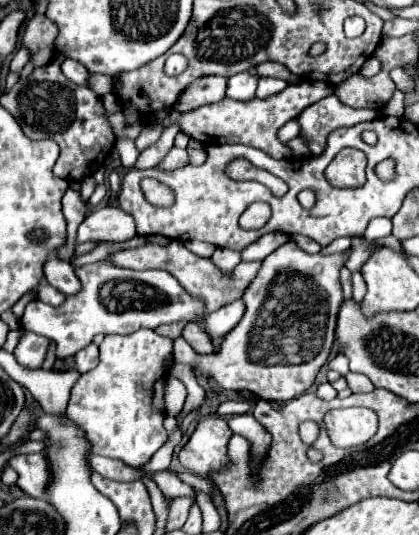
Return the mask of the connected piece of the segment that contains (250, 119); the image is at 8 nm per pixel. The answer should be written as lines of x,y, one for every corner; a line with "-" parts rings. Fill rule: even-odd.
302,81
300,85
288,85
284,91
280,91
278,95
268,97
268,99
252,99
252,101
242,103
242,101
232,101
232,99
224,97
218,103
202,105
202,107
198,107
194,111
188,111
188,113
178,113
176,109
172,109
172,111
164,109
164,111
156,113
156,117
150,115
150,123
160,123
160,125
162,125
162,121
176,123
176,125
180,125
180,129
188,137
192,137
200,143
206,143
206,145
212,145
212,143
242,143
242,145
252,145
256,149
262,149
274,159
288,159
288,157
292,157
292,151
278,141
276,131
284,123
288,123
290,119
298,117
308,105
312,105
318,99
328,97
332,93
334,93
334,89
328,83

